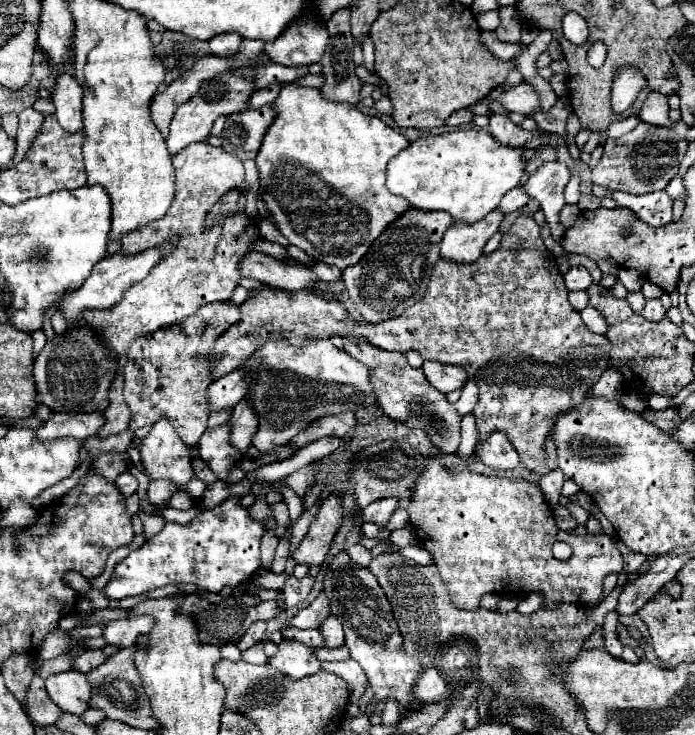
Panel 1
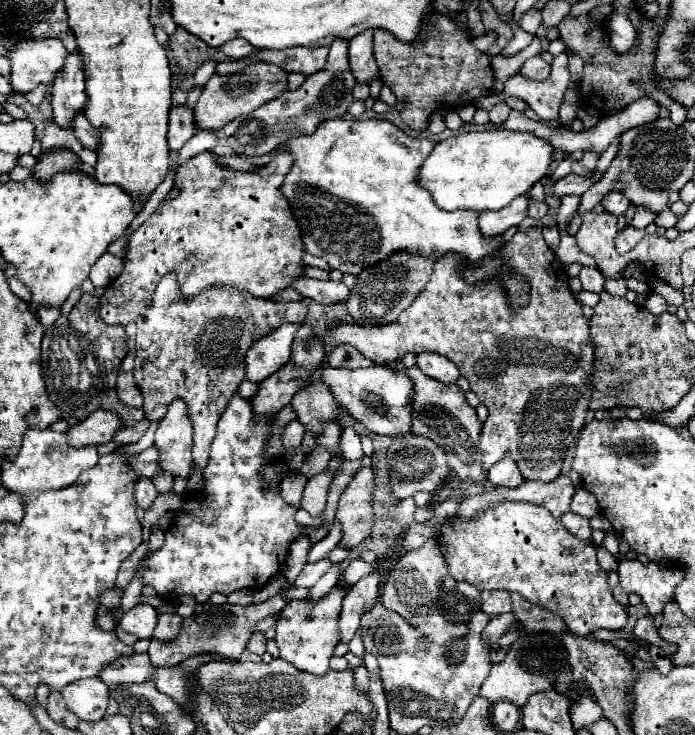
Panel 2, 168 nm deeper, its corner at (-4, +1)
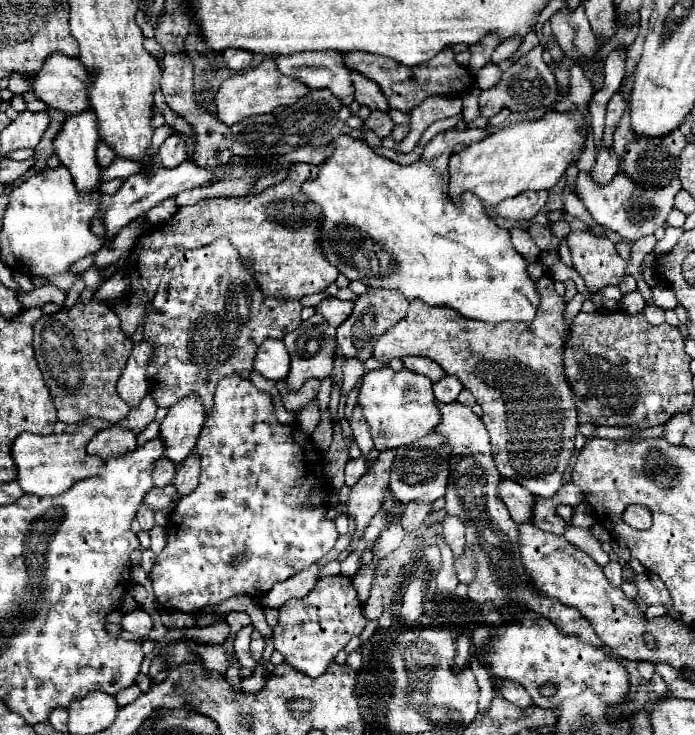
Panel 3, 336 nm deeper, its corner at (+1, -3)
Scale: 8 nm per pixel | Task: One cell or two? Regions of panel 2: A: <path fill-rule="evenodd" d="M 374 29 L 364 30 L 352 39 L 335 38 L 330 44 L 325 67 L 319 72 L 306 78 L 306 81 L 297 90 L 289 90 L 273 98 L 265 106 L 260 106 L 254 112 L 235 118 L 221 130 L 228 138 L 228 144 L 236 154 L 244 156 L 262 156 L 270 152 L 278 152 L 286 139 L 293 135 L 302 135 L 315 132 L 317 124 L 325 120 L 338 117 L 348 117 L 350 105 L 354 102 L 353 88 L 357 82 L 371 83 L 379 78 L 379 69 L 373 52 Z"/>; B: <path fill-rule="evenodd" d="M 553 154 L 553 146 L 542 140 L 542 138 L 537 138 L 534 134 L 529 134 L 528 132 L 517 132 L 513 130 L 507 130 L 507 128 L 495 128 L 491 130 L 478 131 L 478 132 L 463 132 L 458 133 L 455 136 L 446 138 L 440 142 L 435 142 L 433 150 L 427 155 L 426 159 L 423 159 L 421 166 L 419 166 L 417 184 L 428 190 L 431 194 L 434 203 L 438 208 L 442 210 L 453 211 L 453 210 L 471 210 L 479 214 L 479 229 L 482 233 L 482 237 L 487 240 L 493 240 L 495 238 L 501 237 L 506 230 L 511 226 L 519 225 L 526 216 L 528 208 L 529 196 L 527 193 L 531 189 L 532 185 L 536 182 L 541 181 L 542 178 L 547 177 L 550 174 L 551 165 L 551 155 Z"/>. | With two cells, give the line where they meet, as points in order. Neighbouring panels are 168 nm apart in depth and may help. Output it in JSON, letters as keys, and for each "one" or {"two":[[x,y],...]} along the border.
{"A":{"two":[[349,39],[347,50],[349,67],[357,81]]},"B":{"two":[[526,195],[518,195],[499,209],[486,210],[479,214]]}}

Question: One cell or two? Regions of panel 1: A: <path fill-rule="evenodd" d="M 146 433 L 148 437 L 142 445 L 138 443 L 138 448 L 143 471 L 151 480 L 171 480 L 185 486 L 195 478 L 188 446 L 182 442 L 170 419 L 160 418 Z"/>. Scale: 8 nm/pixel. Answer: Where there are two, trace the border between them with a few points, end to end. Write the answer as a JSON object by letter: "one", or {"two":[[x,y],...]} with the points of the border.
{"A":"one"}

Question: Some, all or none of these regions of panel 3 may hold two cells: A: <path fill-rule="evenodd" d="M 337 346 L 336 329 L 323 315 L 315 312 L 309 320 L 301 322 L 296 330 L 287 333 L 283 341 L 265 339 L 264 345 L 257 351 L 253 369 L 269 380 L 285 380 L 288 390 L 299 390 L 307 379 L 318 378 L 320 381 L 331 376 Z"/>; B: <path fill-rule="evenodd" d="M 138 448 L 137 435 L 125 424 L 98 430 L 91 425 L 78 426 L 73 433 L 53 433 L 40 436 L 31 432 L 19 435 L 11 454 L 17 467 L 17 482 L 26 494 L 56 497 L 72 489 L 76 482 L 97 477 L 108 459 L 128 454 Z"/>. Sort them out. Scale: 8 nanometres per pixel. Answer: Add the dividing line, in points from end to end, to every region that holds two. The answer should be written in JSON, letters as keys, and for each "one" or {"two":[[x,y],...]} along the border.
{"A":{"two":[[283,341],[289,354],[289,368],[285,379]]},"B":{"two":[[100,431],[88,442],[85,449],[89,454],[97,455],[105,461]]}}

